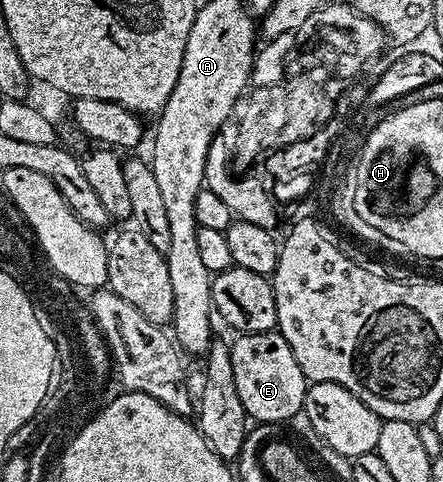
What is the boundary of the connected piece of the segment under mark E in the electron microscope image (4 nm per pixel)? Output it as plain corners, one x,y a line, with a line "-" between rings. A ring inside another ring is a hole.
247,332
239,335
230,345
232,374
236,378
236,391
251,421
259,424
281,425
303,411
308,381
292,354
292,346
281,332

